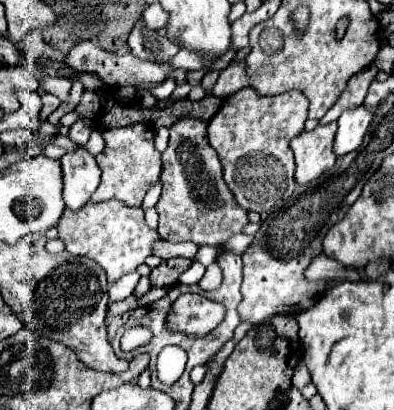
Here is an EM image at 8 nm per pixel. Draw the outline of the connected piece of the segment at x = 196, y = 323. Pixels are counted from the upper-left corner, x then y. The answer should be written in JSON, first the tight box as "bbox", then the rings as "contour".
{"bbox":[165,293,225,337],"contour":[[[185,293],[173,303],[165,319],[165,325],[173,333],[205,337],[223,321],[223,313],[225,313],[223,305],[209,301],[201,295]]]}

